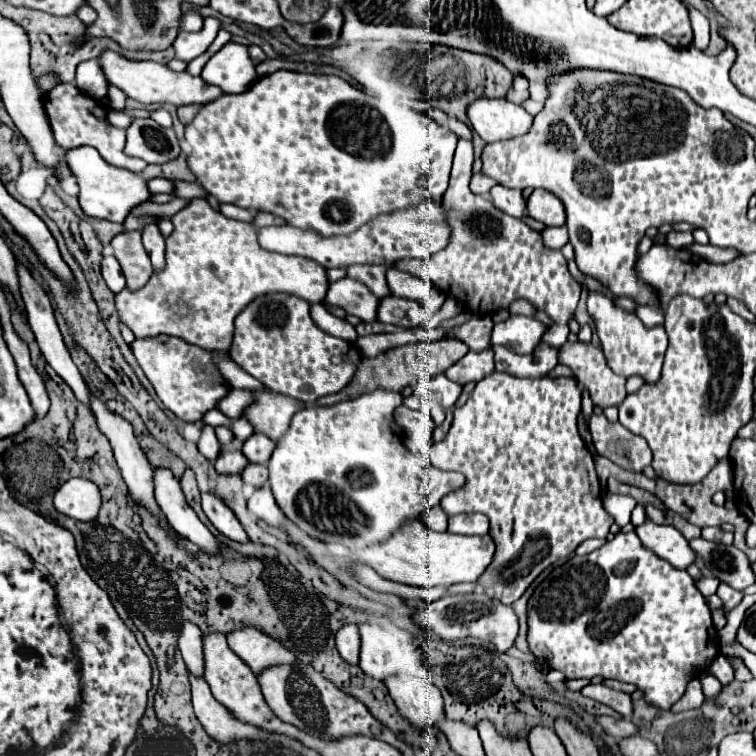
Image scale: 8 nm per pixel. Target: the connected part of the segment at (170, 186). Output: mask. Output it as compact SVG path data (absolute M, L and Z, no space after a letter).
M153 178L149 182L149 190L153 190L153 194L175 194L175 184L165 178Z

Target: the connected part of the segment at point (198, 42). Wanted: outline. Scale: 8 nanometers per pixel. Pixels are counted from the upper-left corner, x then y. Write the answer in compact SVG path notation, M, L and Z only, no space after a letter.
M207 18L201 32L179 32L177 42L173 44L173 48L177 52L177 58L185 60L185 62L191 62L199 54L203 54L211 46L211 42L215 40L215 36L219 32L219 26L221 24L215 18Z

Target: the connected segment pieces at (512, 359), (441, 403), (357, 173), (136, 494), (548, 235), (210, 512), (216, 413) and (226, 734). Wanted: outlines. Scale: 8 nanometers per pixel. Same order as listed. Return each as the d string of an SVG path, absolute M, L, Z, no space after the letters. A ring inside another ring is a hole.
M545 342L531 354L515 354L505 346L495 346L495 370L521 378L543 378L557 366L557 348Z
M443 374L431 378L431 380L417 380L411 384L413 394L423 398L429 404L429 410L435 418L435 424L443 424L445 412L457 402L461 390L459 384L449 382Z
M277 70L275 74L263 76L251 86L249 92L237 94L237 96L219 96L217 102L211 102L209 106L203 106L197 116L193 118L191 124L185 126L185 138L193 146L193 154L189 156L189 168L197 176L197 182L213 194L221 204L235 204L239 208L247 210L257 210L257 212L269 212L275 216L285 218L291 226L301 228L301 230L317 230L319 234L325 236L335 236L335 234L351 234L371 218L401 210L405 206L413 206L413 202L421 202L421 198L441 198L447 190L449 182L449 172L451 172L451 160L453 152L457 146L457 136L449 132L445 126L439 126L433 118L429 118L423 112L417 112L405 104L399 102L385 102L383 104L375 98L369 96L367 92L351 86L349 82L337 78L337 76L317 76L317 74L299 74L299 72L289 72L289 70Z
M91 394L91 410L93 410L95 418L97 418L99 430L101 430L101 432L109 438L109 442L111 442L111 448L113 448L113 452L115 452L115 460L117 460L117 464L119 464L119 468L121 468L123 480L125 480L127 486L129 486L129 492L133 494L133 498L135 498L137 502L141 502L141 506L145 506L153 516L157 516L157 518L161 520L161 526L169 528L169 524L167 524L167 520L165 520L165 514L161 514L161 508L157 506L157 502L153 502L153 476L151 476L151 474L153 474L153 468L151 468L151 464L149 464L145 452L141 450L137 438L133 436L133 426L131 426L123 416L111 412L111 410L109 410L97 396L93 396L93 394Z
M545 228L545 232L541 234L543 236L543 242L545 246L549 248L563 248L567 242L569 242L569 236L567 236L567 228Z
M201 494L201 504L203 504L203 512L205 516L211 520L211 524L225 534L231 540L237 542L247 542L247 534L241 526L241 522L237 520L237 516L231 512L231 508L215 494Z
M209 410L203 416L203 422L205 424L211 424L211 426L231 426L231 420L221 410Z
M189 674L189 680L191 680L191 690L193 690L195 716L203 724L203 728L207 730L207 734L211 738L217 738L219 742L231 742L231 740L241 740L241 738L275 740L277 742L279 734L271 734L257 726L235 720L235 716L213 698L205 678ZM237 722L239 722L239 728L237 728Z

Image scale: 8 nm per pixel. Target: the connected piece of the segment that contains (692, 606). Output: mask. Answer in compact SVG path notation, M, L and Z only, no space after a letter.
M621 532L611 542L603 544L599 550L595 550L587 556L571 556L561 568L555 568L547 576L547 580L541 586L537 586L537 590L533 592L533 596L529 600L529 636L527 636L527 640L529 640L529 646L535 654L535 658L545 660L553 670L565 674L565 678L571 680L571 678L603 676L603 678L617 678L621 682L631 682L641 692L645 692L647 702L651 702L653 706L659 706L663 710L669 710L683 696L683 692L689 684L689 674L693 672L693 668L697 666L697 670L703 672L705 668L709 668L709 664L719 654L719 638L717 638L717 630L715 630L713 620L711 620L709 606L707 606L703 594L695 588L693 578L685 570L679 570L679 568L671 566L667 560L659 558L655 552L645 550L635 532L627 532L627 534Z

